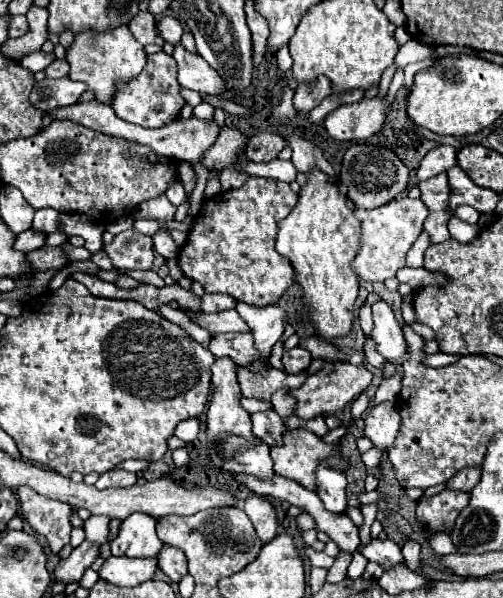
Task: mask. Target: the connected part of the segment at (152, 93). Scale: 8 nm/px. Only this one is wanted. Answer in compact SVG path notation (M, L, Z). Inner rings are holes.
M161 50L147 56L145 70L137 78L131 78L129 82L121 82L121 86L117 86L117 94L113 94L113 102L109 104L113 106L115 114L125 122L139 124L143 128L159 128L173 122L183 108L185 100L179 90L181 86L177 82L177 64L169 54Z

